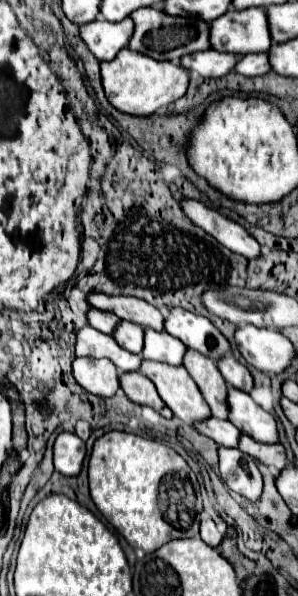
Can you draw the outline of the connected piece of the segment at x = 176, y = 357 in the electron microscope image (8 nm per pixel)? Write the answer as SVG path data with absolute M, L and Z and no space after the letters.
M151 327L145 329L145 345L143 345L143 351L141 351L143 359L181 365L185 349L187 347L179 339L171 337L165 331L155 331Z

